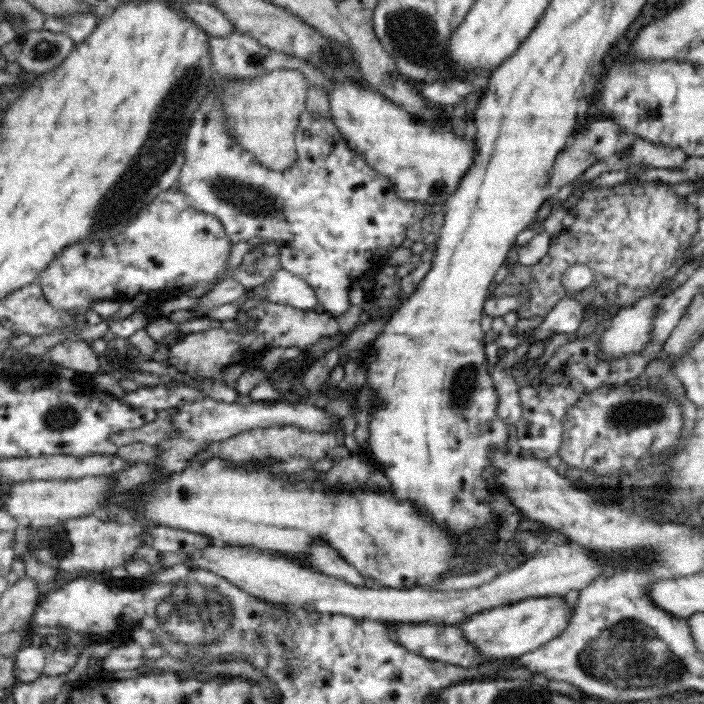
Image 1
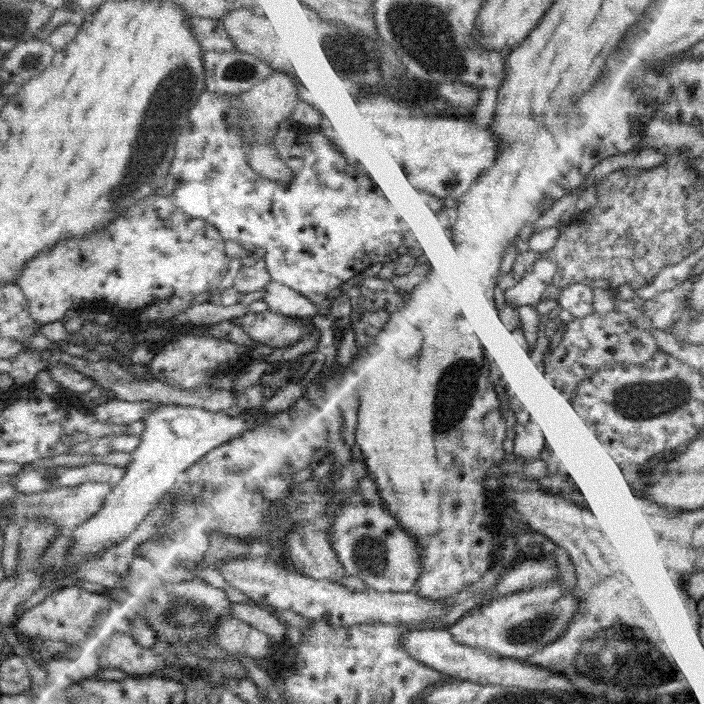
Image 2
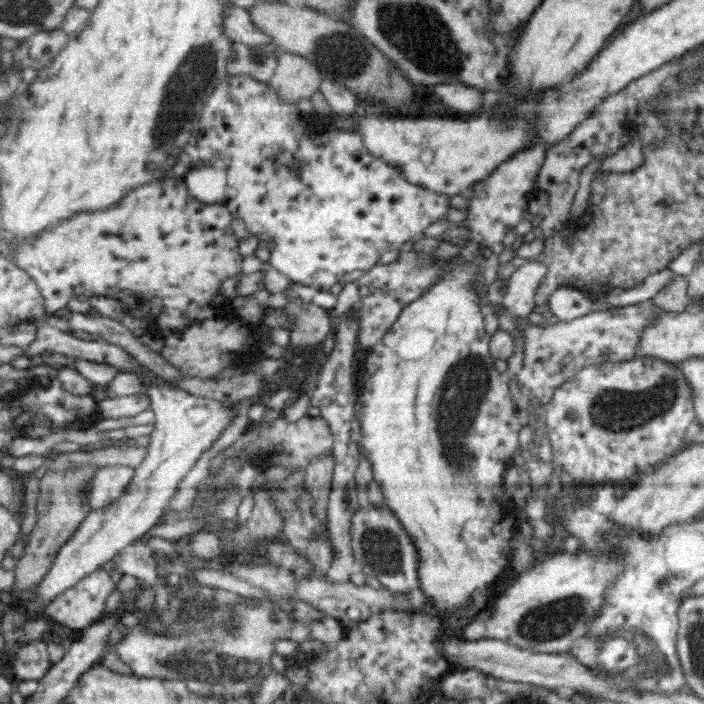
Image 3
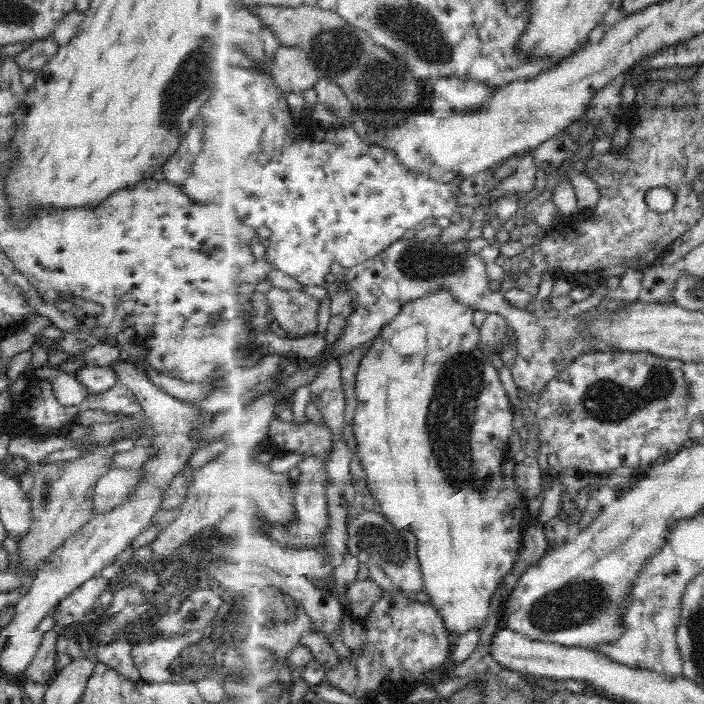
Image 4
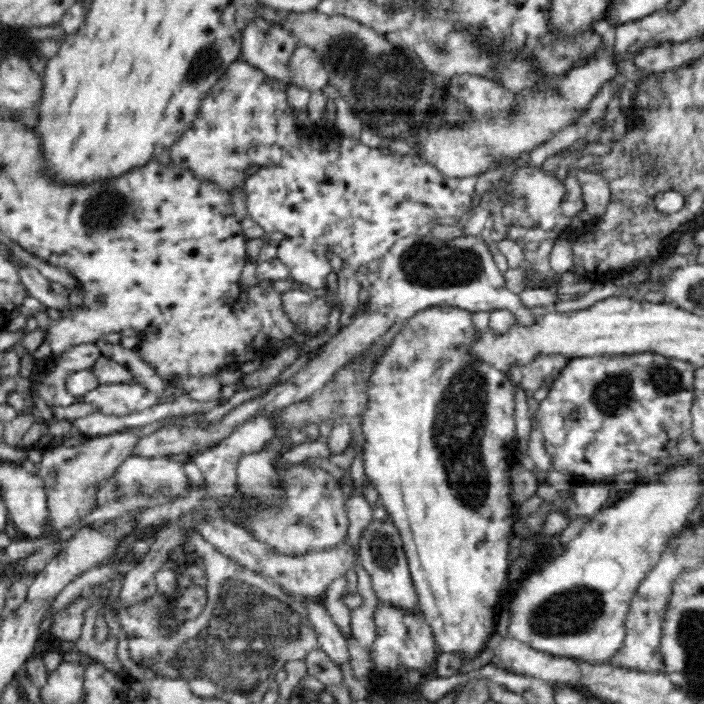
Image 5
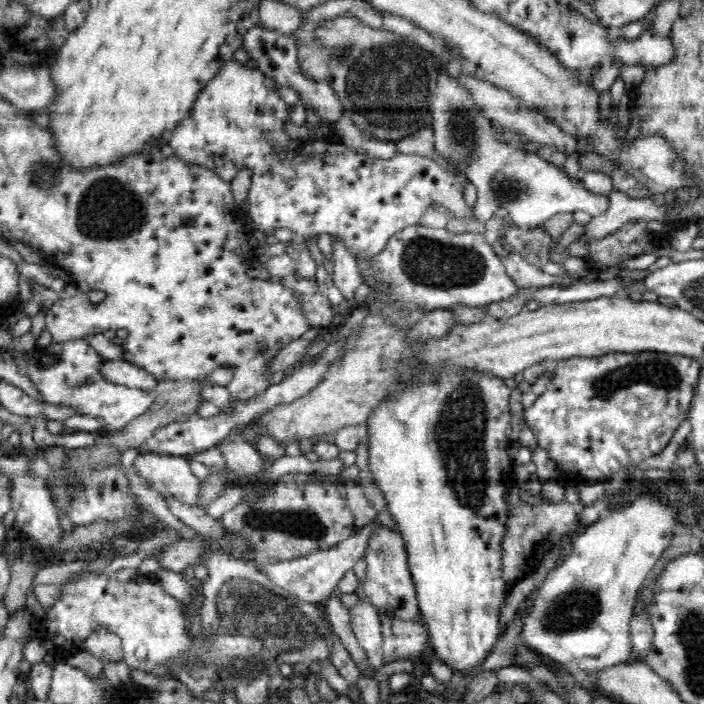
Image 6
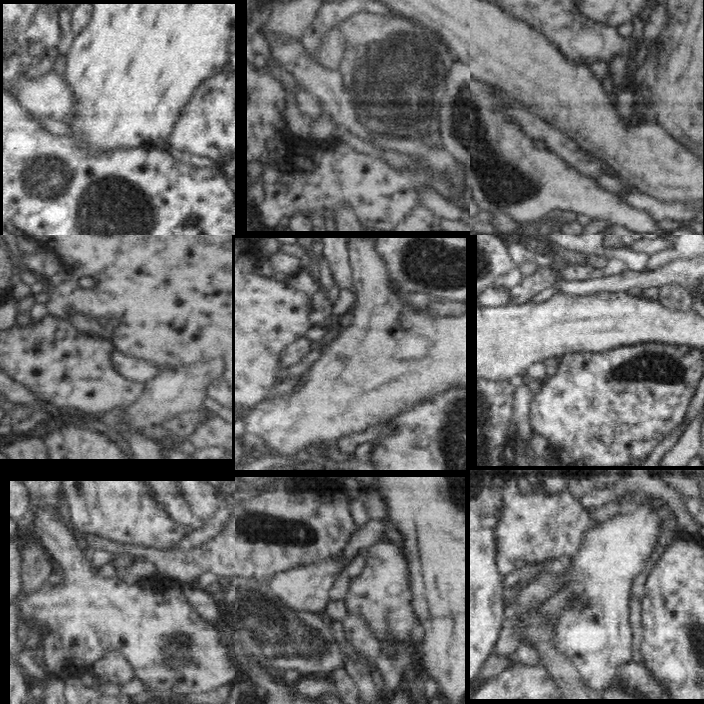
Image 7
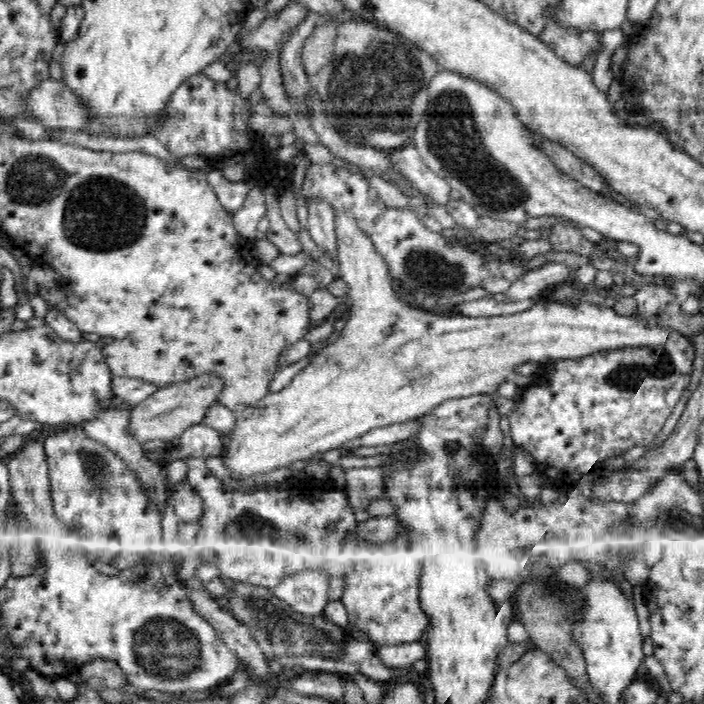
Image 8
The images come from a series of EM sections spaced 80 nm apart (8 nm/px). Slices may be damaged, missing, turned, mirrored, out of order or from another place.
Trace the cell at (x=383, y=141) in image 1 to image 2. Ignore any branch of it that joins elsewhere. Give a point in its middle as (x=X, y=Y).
(x=443, y=156)

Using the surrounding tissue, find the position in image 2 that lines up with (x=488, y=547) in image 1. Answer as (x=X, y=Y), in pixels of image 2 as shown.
(x=476, y=551)

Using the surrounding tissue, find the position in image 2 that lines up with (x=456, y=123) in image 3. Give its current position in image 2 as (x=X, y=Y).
(x=463, y=121)

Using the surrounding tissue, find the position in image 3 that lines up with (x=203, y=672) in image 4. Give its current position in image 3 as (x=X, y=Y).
(x=196, y=668)

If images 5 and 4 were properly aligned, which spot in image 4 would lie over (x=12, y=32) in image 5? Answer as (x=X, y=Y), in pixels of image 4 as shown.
(x=5, y=40)

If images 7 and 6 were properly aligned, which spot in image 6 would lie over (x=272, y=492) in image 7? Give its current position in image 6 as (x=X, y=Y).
(x=277, y=485)

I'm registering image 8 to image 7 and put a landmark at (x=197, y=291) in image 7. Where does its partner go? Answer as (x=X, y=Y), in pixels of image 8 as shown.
(x=191, y=310)

